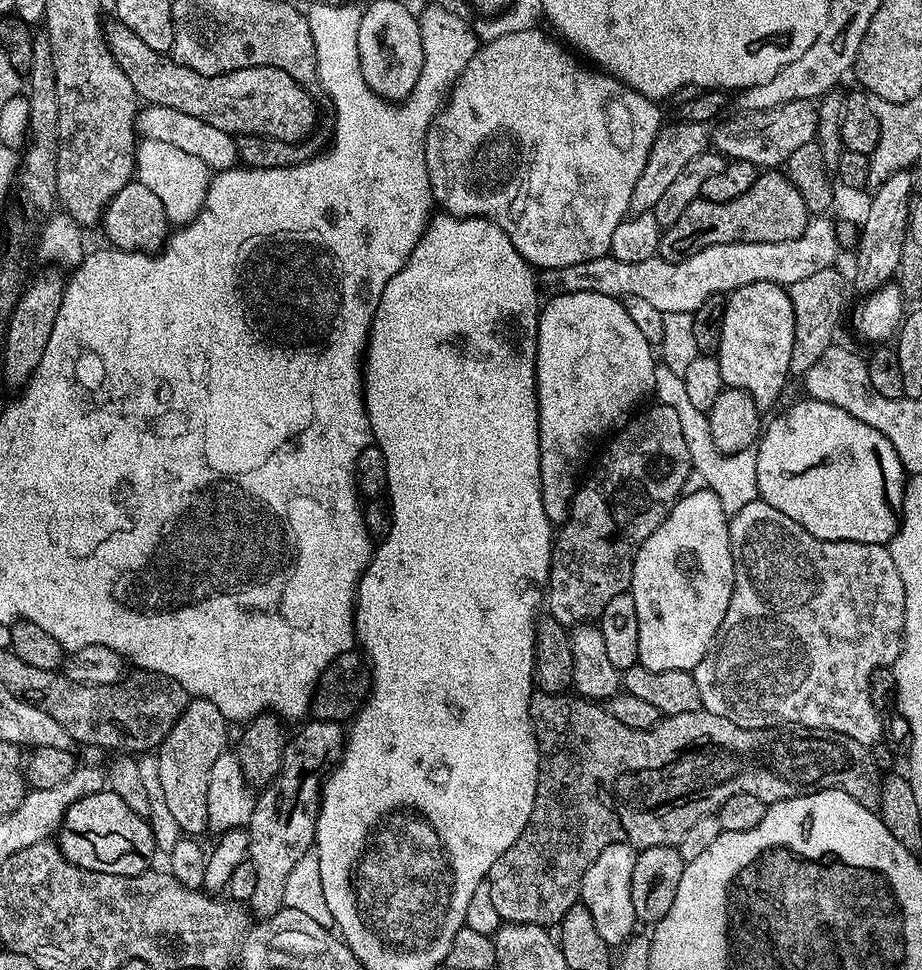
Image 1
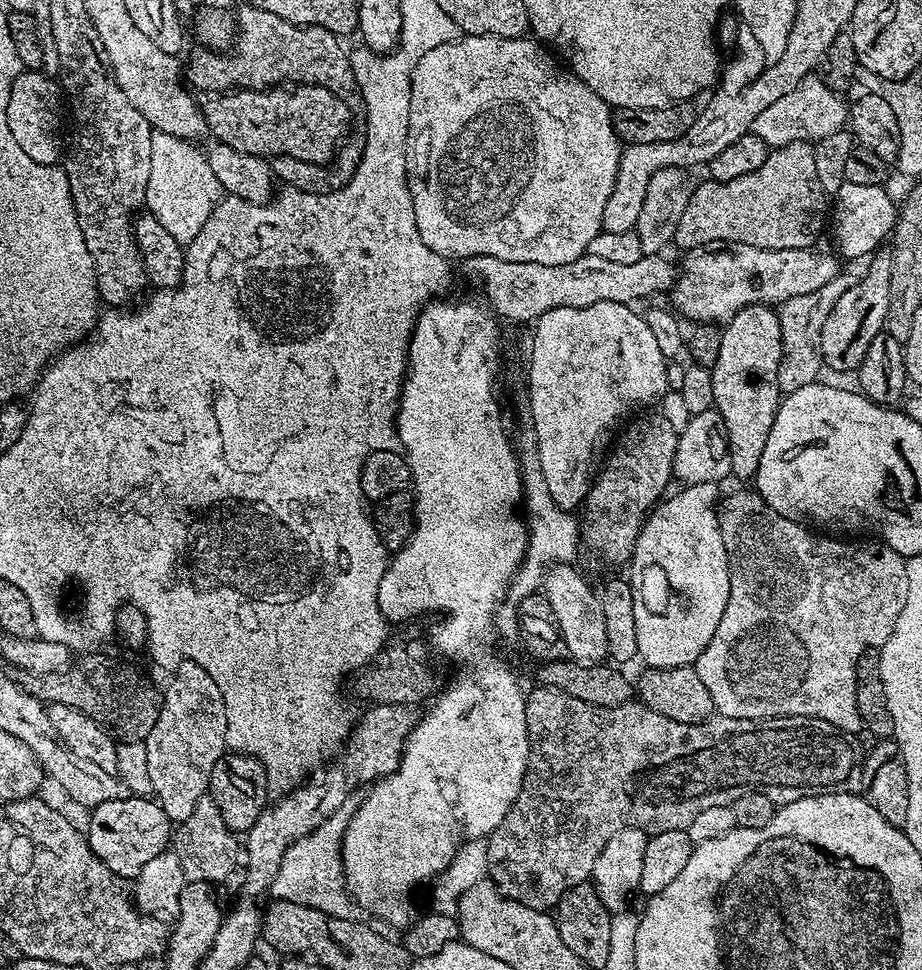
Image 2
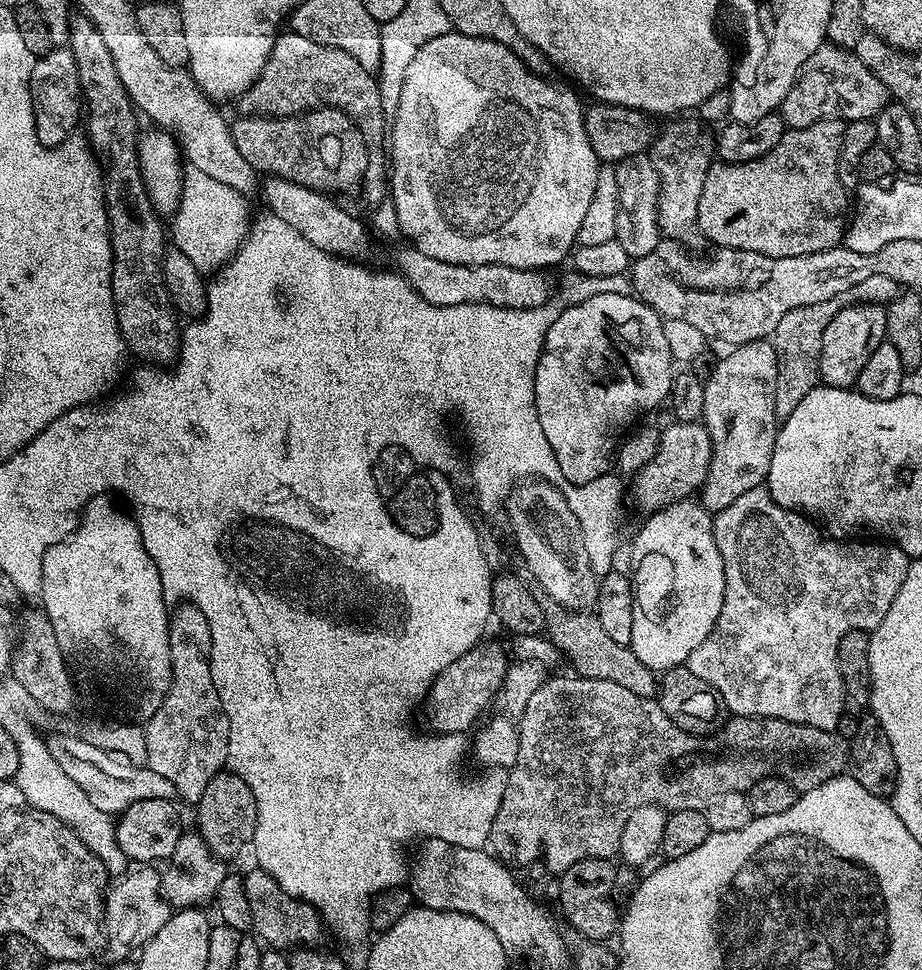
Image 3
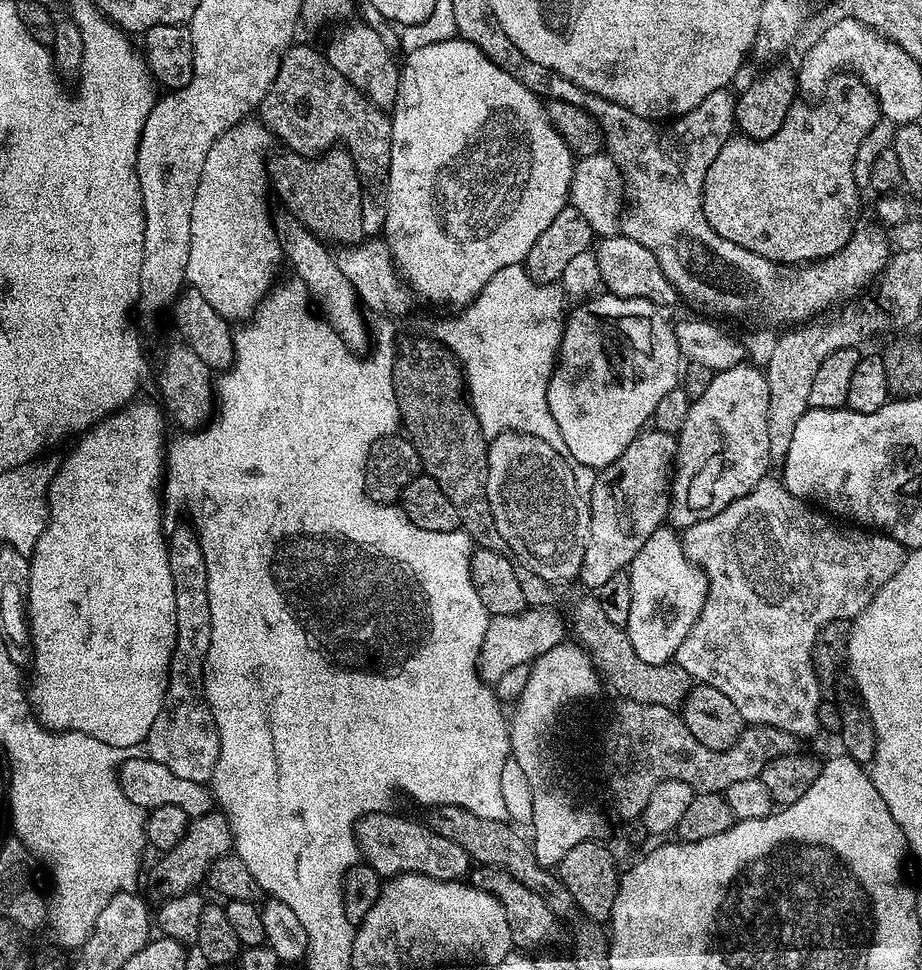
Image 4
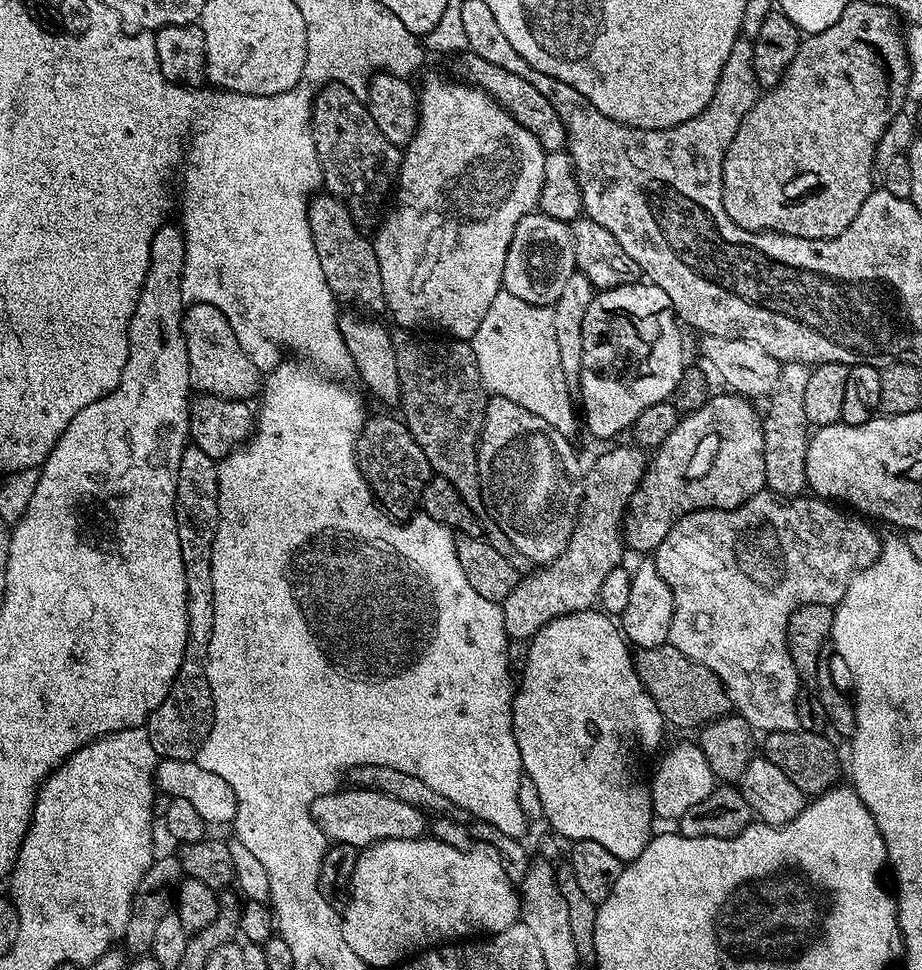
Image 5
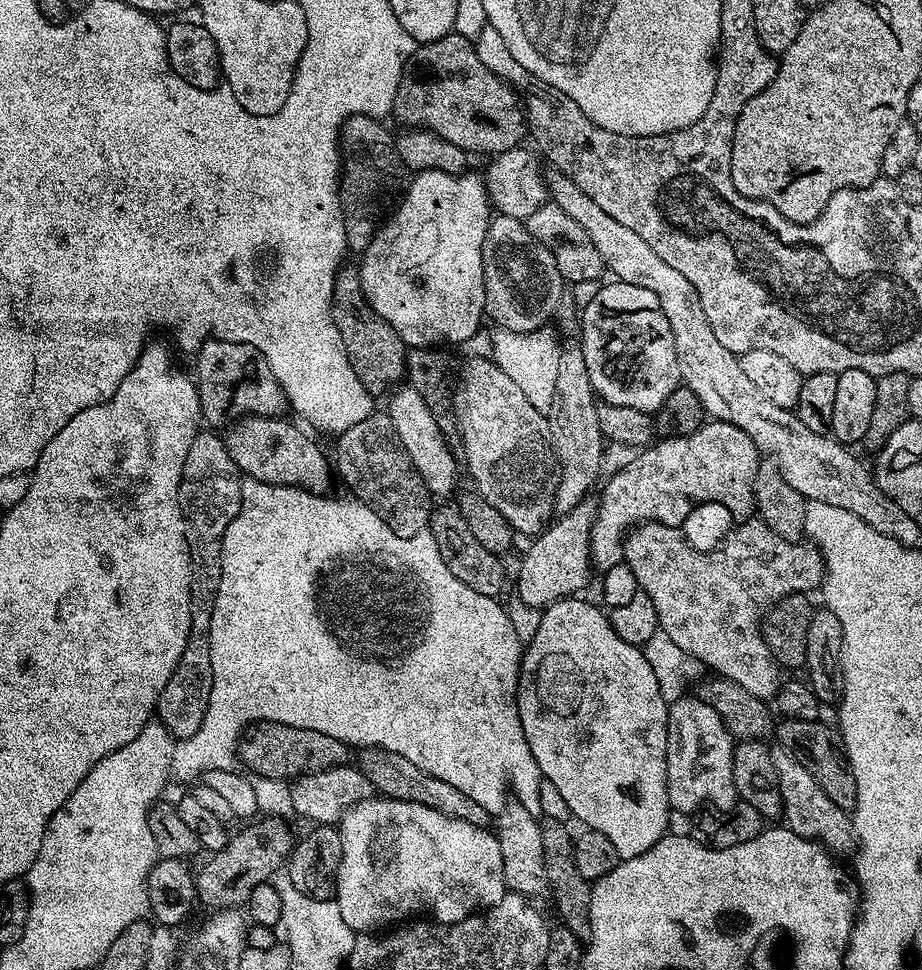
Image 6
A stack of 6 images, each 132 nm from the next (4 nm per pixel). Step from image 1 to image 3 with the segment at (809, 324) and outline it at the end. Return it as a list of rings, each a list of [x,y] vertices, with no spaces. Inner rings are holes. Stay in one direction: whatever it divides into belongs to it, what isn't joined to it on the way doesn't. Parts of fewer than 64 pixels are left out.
[[[866,278],[866,282],[862,282],[858,286],[854,286],[850,290],[846,290],[842,294],[838,294],[834,298],[826,298],[826,302],[818,302],[814,306],[802,306],[798,310],[790,310],[790,314],[786,314],[786,318],[782,318],[782,322],[778,322],[776,331],[771,337],[770,343],[776,350],[776,365],[778,366],[778,382],[774,390],[774,410],[777,417],[783,418],[794,414],[794,409],[798,407],[798,402],[802,402],[802,398],[806,398],[806,394],[810,394],[810,390],[817,387],[820,380],[820,351],[822,350],[822,334],[826,330],[826,326],[830,326],[830,318],[834,318],[834,314],[838,314],[838,310],[847,308],[848,305],[860,301],[864,302],[887,302],[897,295],[898,285],[890,278]]]

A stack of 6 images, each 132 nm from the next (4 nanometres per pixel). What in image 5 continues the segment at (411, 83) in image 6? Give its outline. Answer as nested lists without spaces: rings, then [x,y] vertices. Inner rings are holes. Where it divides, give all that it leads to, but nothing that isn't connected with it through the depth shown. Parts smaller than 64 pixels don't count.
[[[465,51],[459,60],[461,74],[468,76],[464,77],[467,83],[488,93],[518,123],[526,130],[530,130],[530,134],[537,136],[545,153],[565,151],[568,135],[566,126],[562,126],[562,118],[558,118],[558,112],[554,110],[554,106],[550,106],[548,99],[535,86],[530,86],[530,82],[526,82],[526,78],[518,78],[518,74],[510,74],[510,70],[502,70],[498,66],[494,66],[494,62],[486,62],[486,58],[476,56],[470,51]]]

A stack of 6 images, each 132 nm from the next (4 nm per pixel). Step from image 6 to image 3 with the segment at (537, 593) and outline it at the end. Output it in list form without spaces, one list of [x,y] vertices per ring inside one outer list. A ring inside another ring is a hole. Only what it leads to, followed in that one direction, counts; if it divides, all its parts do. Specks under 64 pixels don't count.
[[[672,422],[668,429],[665,427],[661,431],[660,445],[654,458],[650,458],[650,462],[631,477],[633,502],[644,514],[651,514],[679,500],[695,497],[703,489],[711,461],[712,443],[703,423]],[[481,642],[471,648],[466,654],[462,654],[462,658],[458,658],[454,662],[450,662],[450,666],[446,666],[446,670],[442,670],[442,674],[438,674],[438,678],[430,686],[426,697],[426,708],[428,704],[428,724],[433,733],[447,734],[449,732],[465,733],[466,728],[470,727],[487,708],[488,703],[492,699],[497,699],[498,693],[503,686],[503,680],[506,678],[507,670],[510,665],[510,656],[500,644],[487,644]]]

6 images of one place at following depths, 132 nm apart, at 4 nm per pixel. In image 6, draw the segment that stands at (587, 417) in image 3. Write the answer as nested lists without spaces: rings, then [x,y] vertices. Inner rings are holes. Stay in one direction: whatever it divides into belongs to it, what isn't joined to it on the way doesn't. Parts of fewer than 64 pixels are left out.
[[[611,283],[598,289],[592,301],[582,308],[584,333],[578,340],[586,354],[586,370],[590,370],[592,389],[605,404],[630,406],[634,410],[655,413],[681,383],[670,322],[666,322],[666,314],[662,314],[662,306],[650,290],[642,290],[642,286],[633,284]]]

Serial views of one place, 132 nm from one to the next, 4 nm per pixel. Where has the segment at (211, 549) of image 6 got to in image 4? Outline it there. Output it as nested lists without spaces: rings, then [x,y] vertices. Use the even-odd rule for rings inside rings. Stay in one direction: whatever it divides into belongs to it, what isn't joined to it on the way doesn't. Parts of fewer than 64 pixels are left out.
[[[191,527],[180,528],[173,536],[171,533],[168,540],[168,557],[172,577],[176,583],[176,649],[172,652],[172,664],[168,667],[168,692],[164,695],[164,705],[158,718],[154,718],[154,726],[150,726],[150,734],[146,741],[146,755],[154,762],[162,762],[162,766],[178,774],[178,778],[208,784],[214,774],[214,766],[218,762],[220,731],[204,693],[204,663],[212,645],[212,626],[208,609],[208,582],[203,579],[206,574],[204,556],[200,552],[200,541]],[[184,576],[188,580],[197,576],[197,580],[184,584]]]

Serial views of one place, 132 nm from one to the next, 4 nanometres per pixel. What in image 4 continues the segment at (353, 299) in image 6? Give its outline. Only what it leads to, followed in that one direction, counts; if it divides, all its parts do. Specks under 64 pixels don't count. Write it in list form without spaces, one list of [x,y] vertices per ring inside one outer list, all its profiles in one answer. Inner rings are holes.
[[[339,146],[330,148],[328,151],[320,153],[319,156],[300,156],[296,152],[287,150],[281,151],[281,153],[281,156],[273,155],[270,160],[270,184],[275,195],[276,192],[280,195],[280,200],[284,203],[281,205],[290,214],[294,214],[294,218],[298,218],[298,222],[302,222],[302,226],[315,232],[325,242],[331,242],[336,246],[347,246],[359,244],[361,240],[365,239],[362,230],[360,175],[352,155]]]

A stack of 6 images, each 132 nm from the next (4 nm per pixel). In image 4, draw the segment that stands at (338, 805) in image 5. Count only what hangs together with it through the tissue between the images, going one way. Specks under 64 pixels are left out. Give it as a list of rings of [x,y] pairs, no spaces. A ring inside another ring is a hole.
[[[391,811],[372,812],[364,816],[357,822],[356,842],[360,845],[360,855],[369,864],[376,873],[382,878],[391,878],[400,875],[402,872],[418,872],[421,876],[429,876],[435,880],[459,880],[463,881],[468,872],[470,857],[458,842],[450,842],[442,834],[432,831],[427,823],[416,820],[407,820],[404,816],[392,816]]]

